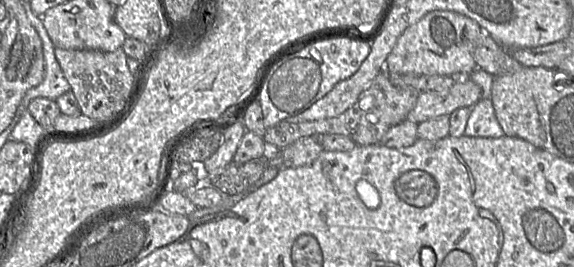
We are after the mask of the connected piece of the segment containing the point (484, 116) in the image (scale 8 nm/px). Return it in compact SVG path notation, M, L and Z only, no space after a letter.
M481 99L471 107L464 135L483 138L500 138L505 135L495 116L491 99Z

